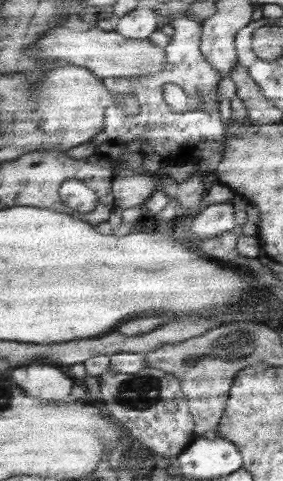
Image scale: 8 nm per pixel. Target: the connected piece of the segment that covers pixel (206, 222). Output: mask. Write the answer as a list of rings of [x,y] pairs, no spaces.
[[[231,202],[213,204],[195,218],[191,230],[201,238],[215,238],[225,232],[231,232],[237,226],[235,224],[235,208],[239,208],[239,206],[233,206]]]

